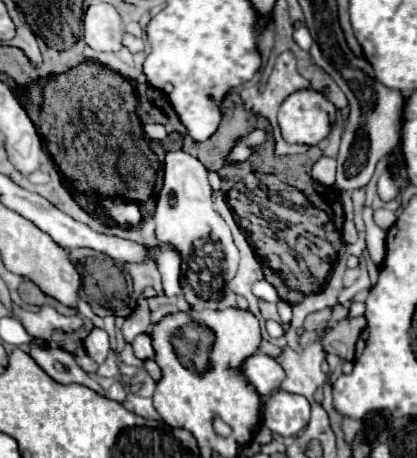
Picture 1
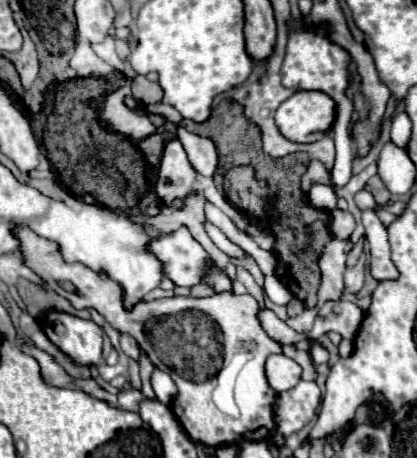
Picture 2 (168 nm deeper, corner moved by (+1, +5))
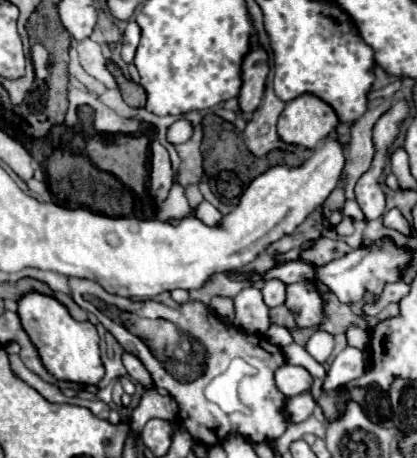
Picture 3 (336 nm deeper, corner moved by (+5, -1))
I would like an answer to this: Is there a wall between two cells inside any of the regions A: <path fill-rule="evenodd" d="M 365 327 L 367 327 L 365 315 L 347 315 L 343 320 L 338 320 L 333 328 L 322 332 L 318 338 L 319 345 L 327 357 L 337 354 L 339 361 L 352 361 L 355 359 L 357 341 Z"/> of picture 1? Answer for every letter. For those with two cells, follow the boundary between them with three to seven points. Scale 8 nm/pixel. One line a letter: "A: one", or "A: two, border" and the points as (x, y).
A: one

